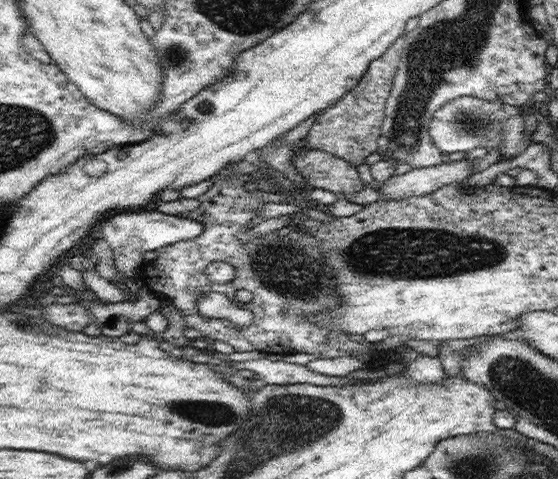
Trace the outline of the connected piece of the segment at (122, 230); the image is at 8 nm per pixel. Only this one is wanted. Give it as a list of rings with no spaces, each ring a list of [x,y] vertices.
[[[125,210],[114,211],[102,220],[102,239],[111,247],[115,260],[115,266],[124,273],[126,280],[132,284],[135,275],[139,273],[146,251],[155,251],[165,245],[184,241],[185,239],[196,239],[205,230],[205,225],[194,219],[188,219],[180,215],[169,215],[159,210]]]

